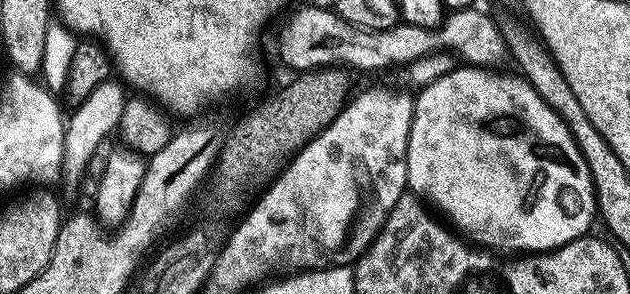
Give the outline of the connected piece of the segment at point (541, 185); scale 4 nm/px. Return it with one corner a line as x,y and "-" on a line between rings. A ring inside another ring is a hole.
462,68
416,96
408,147
410,192
449,215
456,230
485,249
540,255
588,236
599,215
596,187
567,123
522,76

